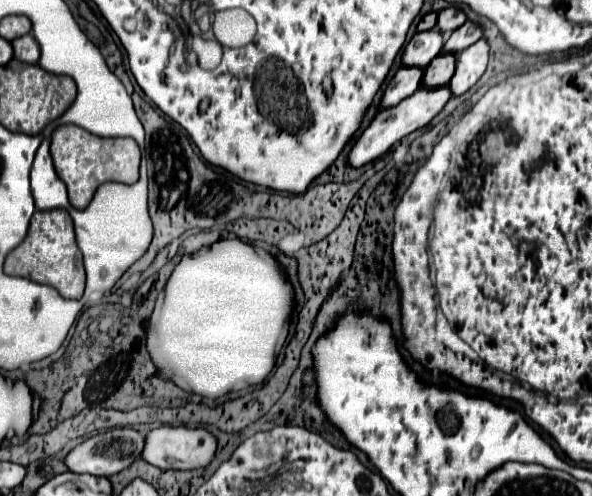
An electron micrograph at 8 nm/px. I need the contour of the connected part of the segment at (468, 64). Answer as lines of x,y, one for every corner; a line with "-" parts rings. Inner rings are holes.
485,38
457,54
457,70
449,82
453,96
465,94
485,72
489,62
489,44

